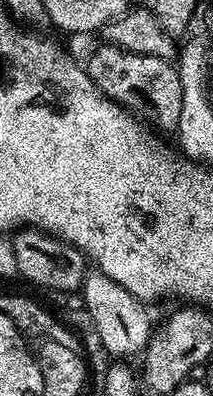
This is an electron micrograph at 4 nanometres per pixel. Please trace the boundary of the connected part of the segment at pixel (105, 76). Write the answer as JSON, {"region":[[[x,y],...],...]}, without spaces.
{"region":[[[110,43],[102,44],[92,51],[91,58],[85,61],[85,68],[103,96],[116,101],[132,114],[142,115],[156,130],[174,130],[181,116],[182,103],[178,68],[160,57],[125,51]]]}

